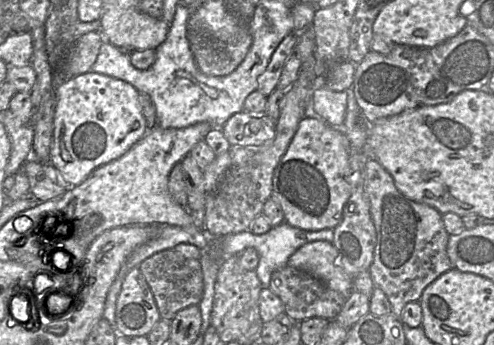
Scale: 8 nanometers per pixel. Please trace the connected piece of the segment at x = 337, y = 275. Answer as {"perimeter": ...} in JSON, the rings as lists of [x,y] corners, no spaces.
{"perimeter":[[[327,241],[302,245],[290,256],[287,265],[309,273],[345,298],[353,290],[352,279],[339,264],[338,251]]]}

